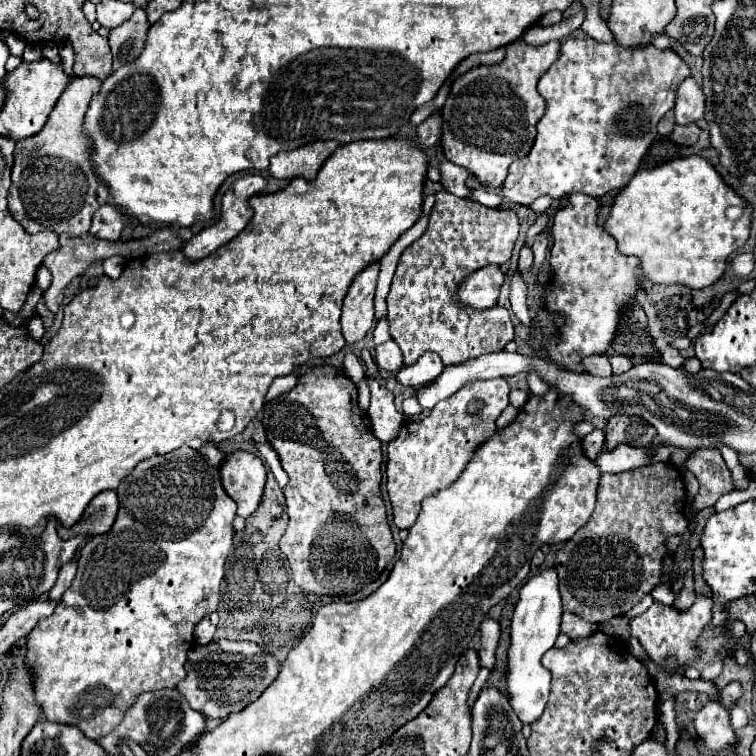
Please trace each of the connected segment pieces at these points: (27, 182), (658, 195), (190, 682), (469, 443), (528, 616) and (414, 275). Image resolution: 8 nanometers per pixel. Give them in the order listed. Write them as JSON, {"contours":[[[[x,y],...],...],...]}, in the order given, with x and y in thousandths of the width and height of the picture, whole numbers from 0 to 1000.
{"contours":[[[[124,101],[95,103],[82,122],[61,167],[37,183],[21,188],[16,246],[11,254],[11,280],[21,286],[37,310],[69,304],[74,310],[111,312],[119,307],[124,280],[143,267],[143,254],[132,249],[122,220],[116,217],[116,193],[108,180],[111,148],[116,132],[130,122],[132,106]]],[[[910,206],[868,222],[844,225],[812,262],[810,278],[799,294],[799,304],[817,320],[817,331],[823,336],[833,336],[847,344],[849,362],[860,373],[931,381],[955,365],[963,339],[981,328],[989,317],[992,283],[992,272],[958,243],[955,233],[937,212],[929,206]]],[[[294,844],[291,849],[257,854],[254,862],[249,862],[249,894],[233,910],[249,926],[251,937],[265,942],[270,950],[296,952],[304,942],[315,942],[344,923],[344,918],[365,899],[368,886],[370,876],[365,868],[352,862],[344,852]]],[[[667,500],[616,508],[593,529],[579,532],[569,550],[553,558],[537,558],[511,598],[511,643],[526,698],[545,698],[558,675],[558,661],[593,646],[616,619],[635,587],[656,574],[656,556],[672,537],[672,508]]],[[[728,749],[704,762],[690,778],[677,817],[677,854],[672,860],[672,918],[675,931],[693,958],[704,958],[720,942],[728,915],[728,889],[714,878],[720,862],[725,862],[741,839],[743,791],[741,767],[735,751]]],[[[590,251],[577,254],[566,302],[532,333],[511,394],[516,444],[526,452],[534,468],[534,481],[548,481],[566,463],[577,463],[590,484],[667,463],[680,447],[675,413],[667,407],[608,407],[601,399],[601,386],[603,376],[616,362],[646,349],[667,349],[675,344],[683,315],[685,286],[680,278],[643,275]]]]}

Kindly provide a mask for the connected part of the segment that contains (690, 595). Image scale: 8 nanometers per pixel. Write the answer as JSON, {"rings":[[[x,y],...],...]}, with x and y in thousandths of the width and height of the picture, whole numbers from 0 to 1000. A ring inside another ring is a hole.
{"rings":[[[911,754],[905,762],[905,775],[892,794],[890,802],[897,807],[909,807],[915,802],[921,791],[918,780],[917,754]]]}

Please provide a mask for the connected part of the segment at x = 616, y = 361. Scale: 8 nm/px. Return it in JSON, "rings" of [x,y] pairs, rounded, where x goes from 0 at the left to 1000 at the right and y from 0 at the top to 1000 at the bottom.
{"rings":[[[815,468],[807,471],[807,481],[810,481],[810,495],[812,497],[820,497],[820,495],[825,495],[836,487],[836,479],[828,471],[815,471]]]}

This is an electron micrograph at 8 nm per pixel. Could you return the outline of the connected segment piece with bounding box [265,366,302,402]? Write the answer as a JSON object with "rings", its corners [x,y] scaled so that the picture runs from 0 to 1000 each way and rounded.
{"rings":[[[394,484],[394,487],[392,487],[386,495],[381,495],[381,497],[376,497],[376,500],[365,500],[365,503],[360,505],[357,516],[354,516],[351,532],[358,530],[360,526],[365,526],[365,524],[370,524],[370,521],[376,521],[376,519],[381,519],[381,516],[386,516],[386,513],[392,511],[392,505],[394,505],[397,489],[399,489],[399,487]]]}

